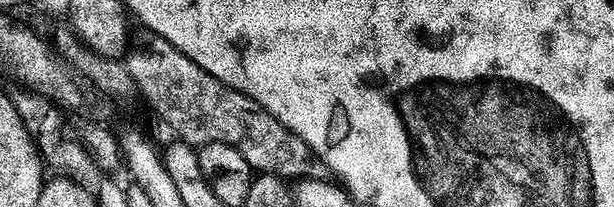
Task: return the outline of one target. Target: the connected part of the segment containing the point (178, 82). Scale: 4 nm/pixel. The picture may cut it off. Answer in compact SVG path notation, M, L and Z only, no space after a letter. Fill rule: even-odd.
M152 33L146 34L146 36L138 51L130 50L124 56L125 68L131 73L140 98L145 98L157 110L158 117L183 142L194 143L194 148L197 149L204 147L206 143L222 143L237 147L239 153L243 153L247 165L253 168L254 172L265 177L280 177L286 181L296 181L314 174L313 150L298 135L291 133L277 118L264 111L251 97L239 93L234 87L223 86L218 79L211 77L199 65L195 65L195 61L191 61L191 57L179 53L179 49L175 49L175 45L163 41L163 37Z

